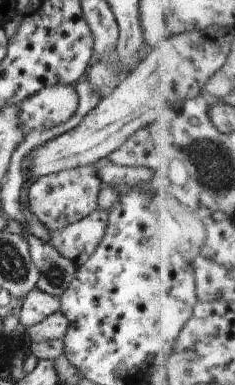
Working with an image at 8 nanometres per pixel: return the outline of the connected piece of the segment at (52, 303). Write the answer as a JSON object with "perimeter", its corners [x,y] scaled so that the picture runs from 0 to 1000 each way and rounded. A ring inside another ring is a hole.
{"perimeter":[[[149,745],[106,769],[89,787],[81,808],[81,834],[123,849],[174,839],[183,829],[209,823],[221,813],[247,810],[260,797],[260,777],[166,748]]]}

